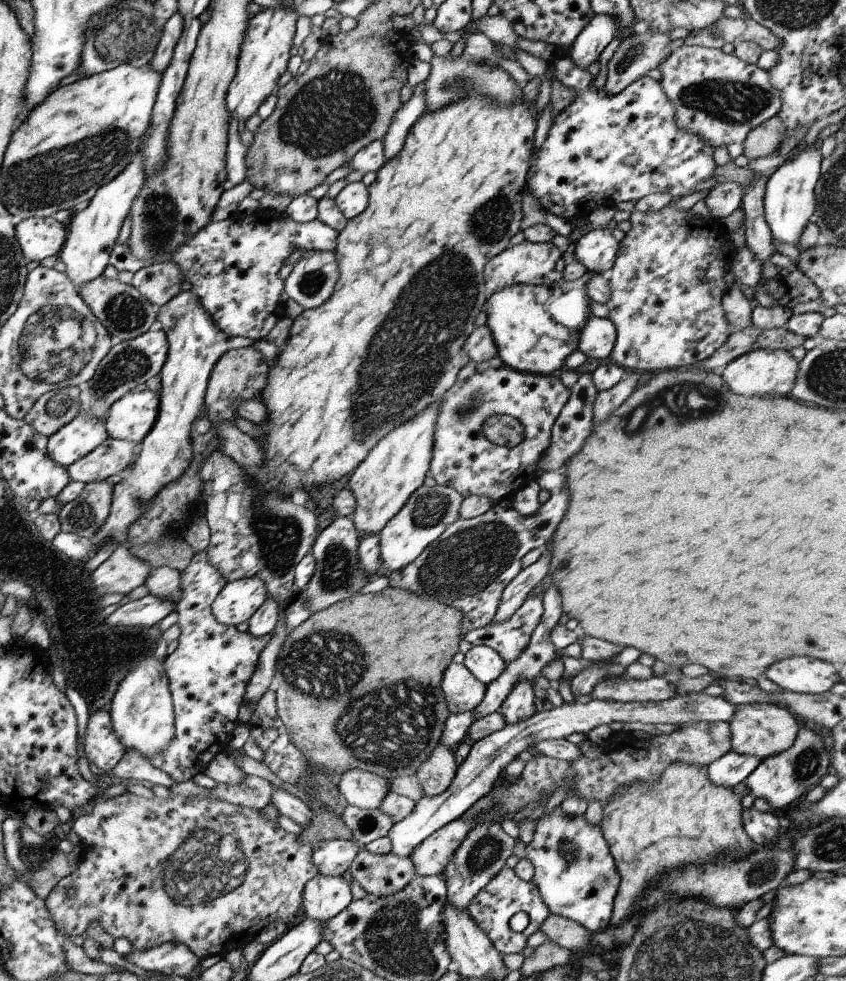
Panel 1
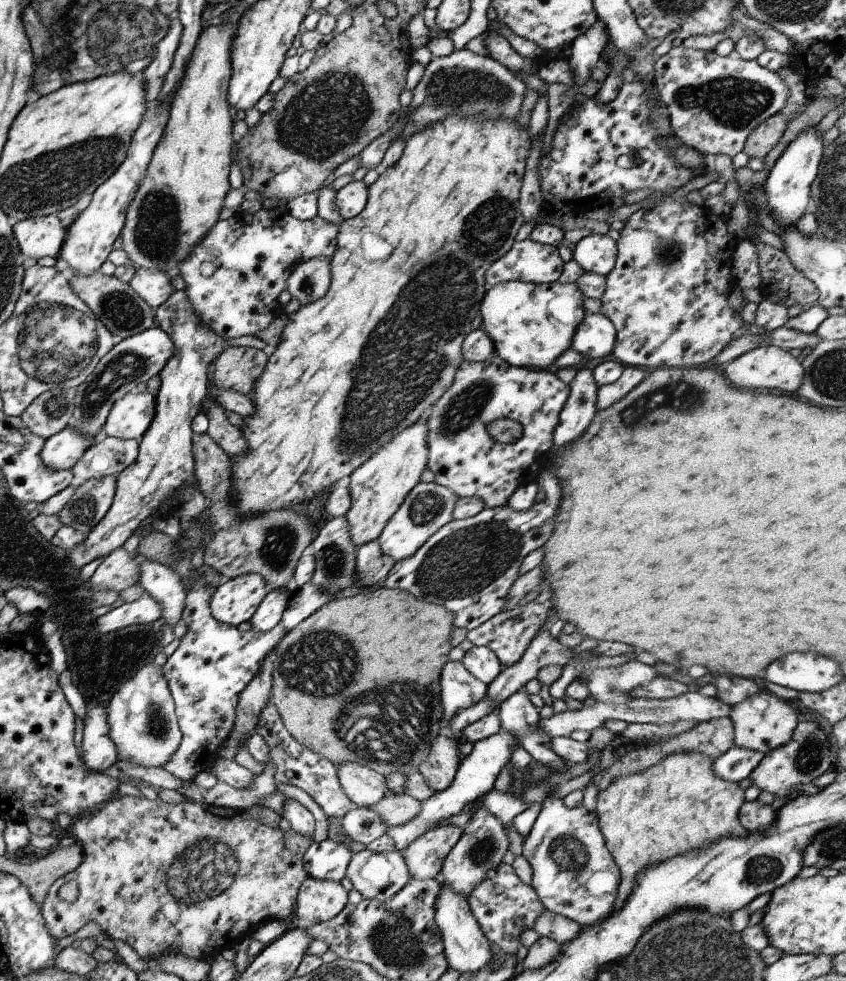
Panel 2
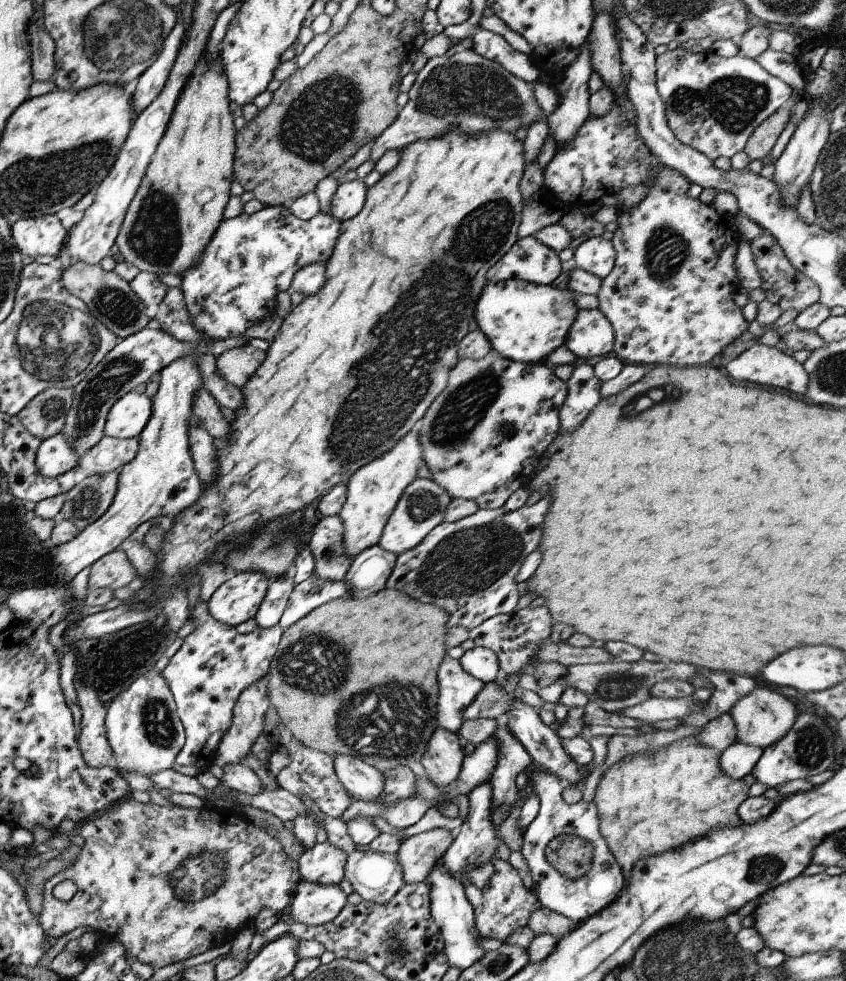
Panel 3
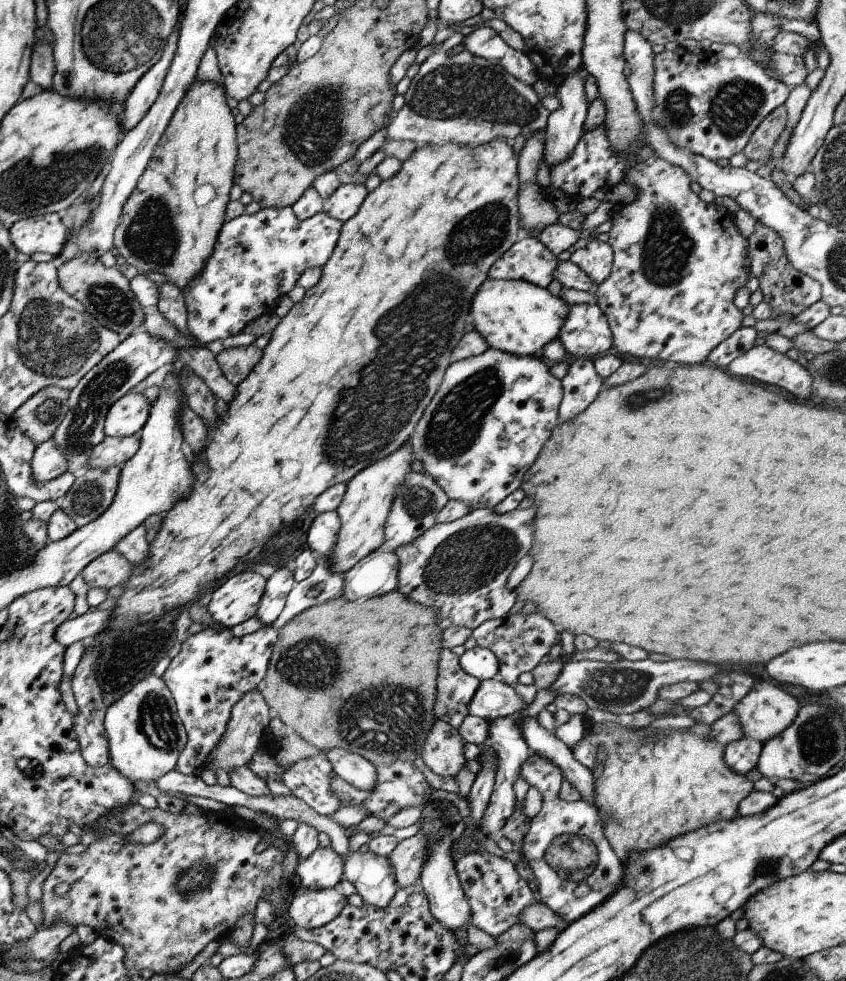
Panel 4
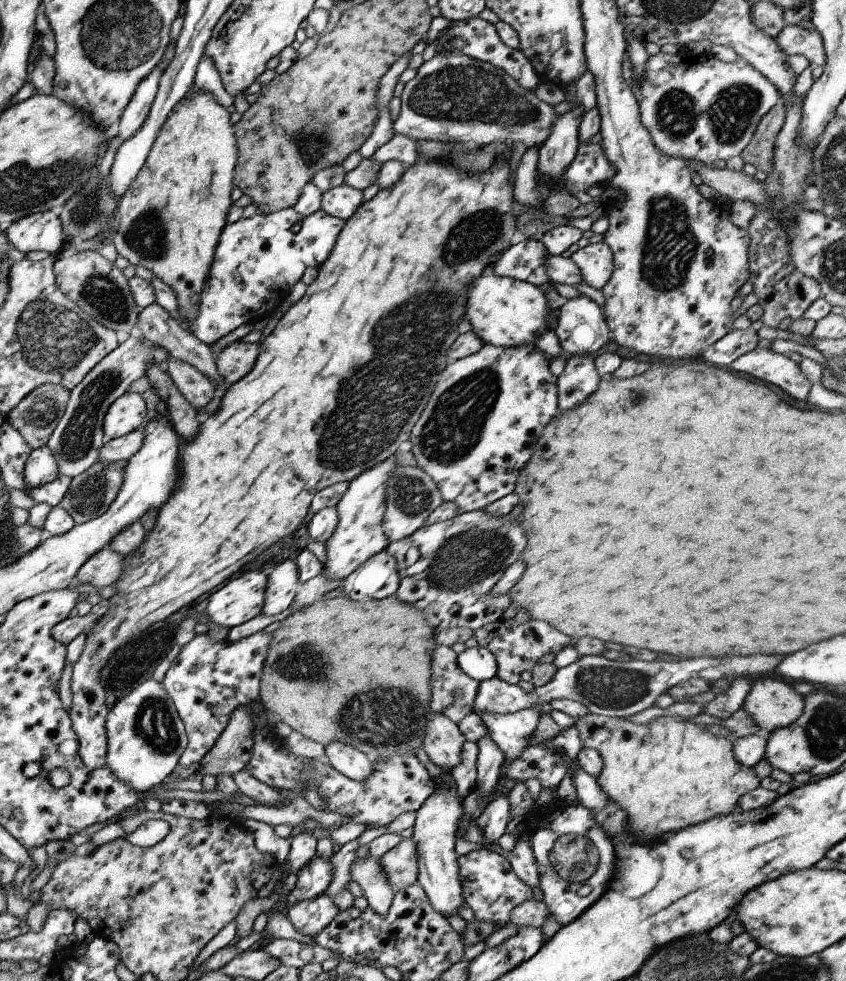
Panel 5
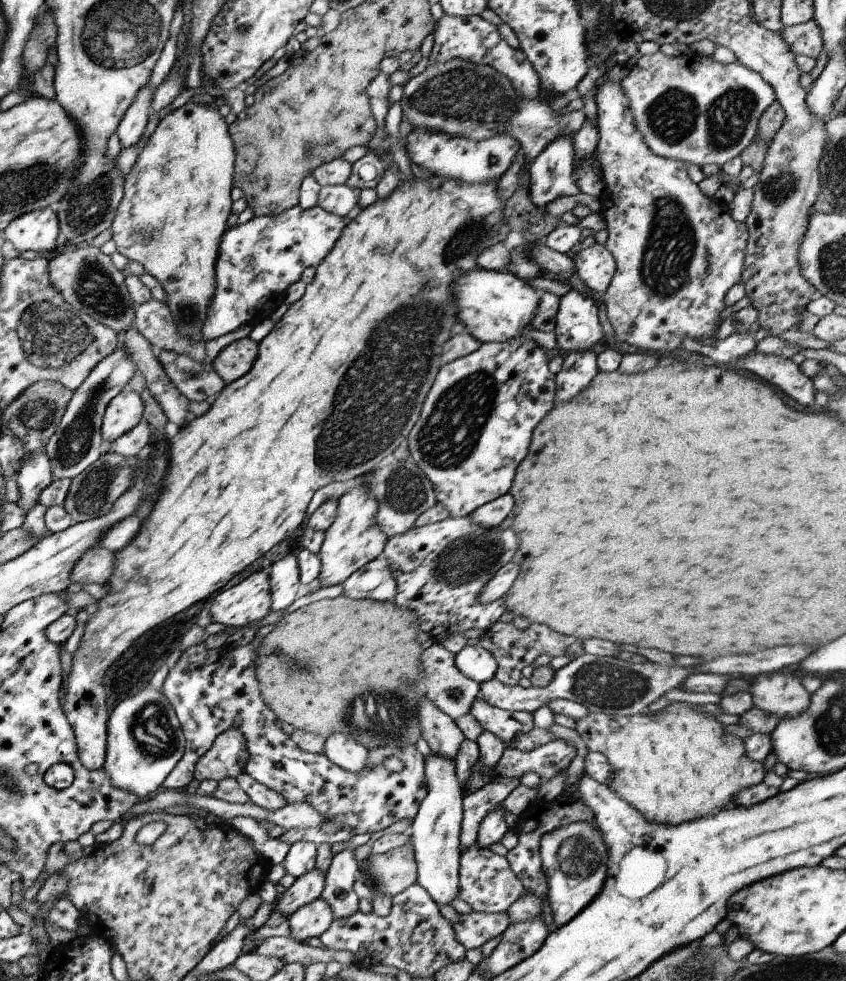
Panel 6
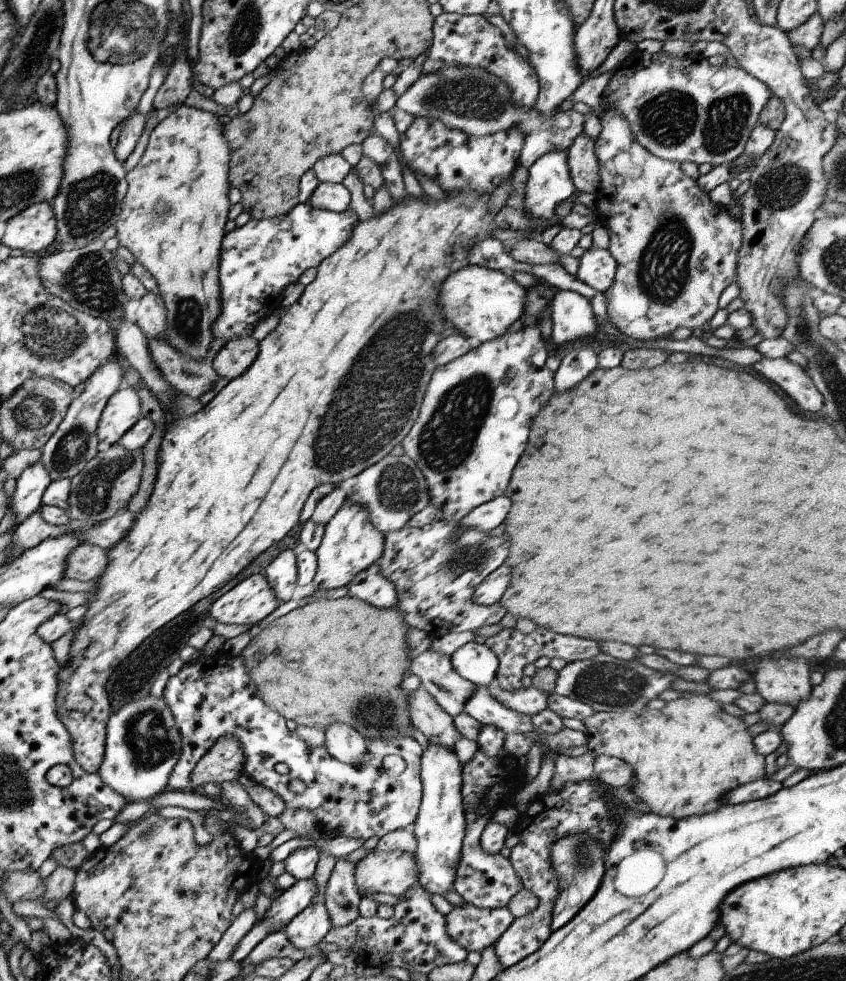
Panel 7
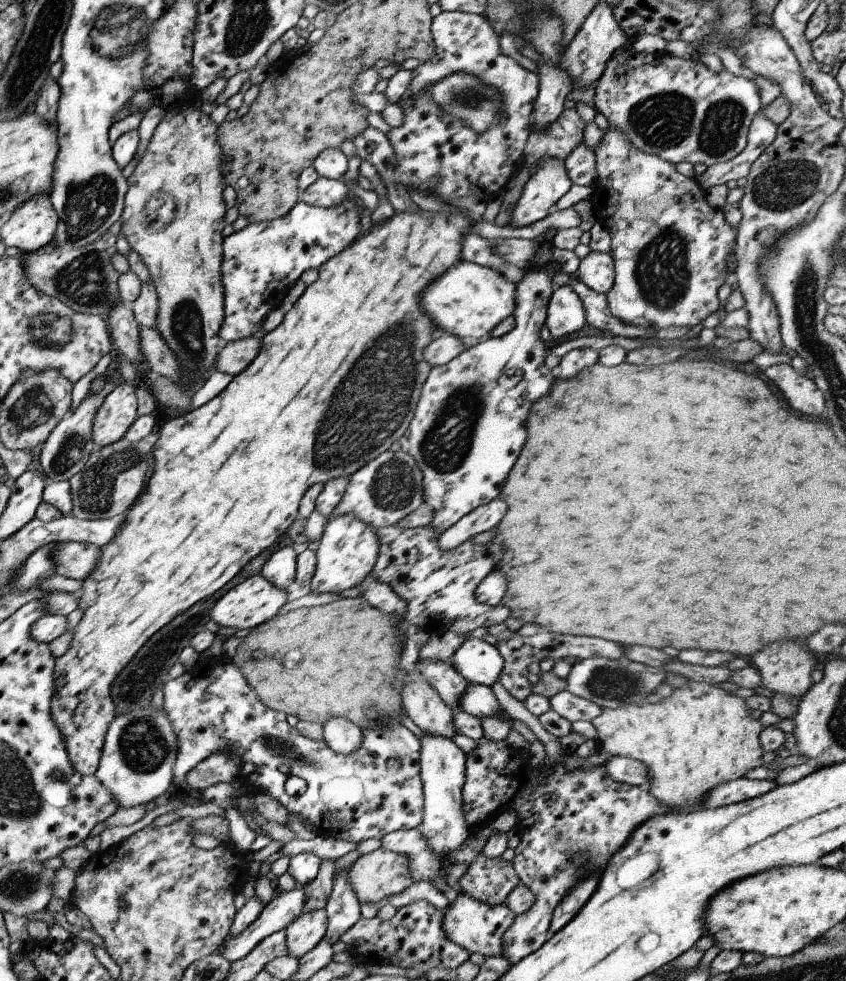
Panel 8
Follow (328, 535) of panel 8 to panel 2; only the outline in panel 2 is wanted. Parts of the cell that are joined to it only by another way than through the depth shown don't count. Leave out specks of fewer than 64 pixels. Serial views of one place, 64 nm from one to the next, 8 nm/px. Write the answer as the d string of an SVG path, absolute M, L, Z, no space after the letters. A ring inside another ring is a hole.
M424 416L402 430L397 436L394 436L387 444L384 444L375 454L372 454L363 464L360 464L348 476L348 491L350 505L347 512L343 514L343 518L347 521L350 541L355 548L359 548L365 543L376 540L381 530L389 518L393 516L395 510L404 496L417 484L421 472L426 468L427 451L426 451L426 420Z

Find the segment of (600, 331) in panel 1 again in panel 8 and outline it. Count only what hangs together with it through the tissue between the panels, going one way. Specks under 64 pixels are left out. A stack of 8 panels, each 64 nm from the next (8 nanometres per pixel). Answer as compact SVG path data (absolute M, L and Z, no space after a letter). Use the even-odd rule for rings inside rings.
M569 285L556 287L549 297L544 318L550 338L564 338L571 332L575 334L585 323L577 293Z

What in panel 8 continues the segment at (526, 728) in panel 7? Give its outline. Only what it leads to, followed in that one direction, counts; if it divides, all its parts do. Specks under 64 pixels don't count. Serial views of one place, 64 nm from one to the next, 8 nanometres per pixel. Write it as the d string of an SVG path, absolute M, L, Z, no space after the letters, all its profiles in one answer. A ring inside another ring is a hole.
M468 684L459 697L458 710L477 718L494 717L494 714L504 714L505 712L499 706L495 699L491 687L480 684Z

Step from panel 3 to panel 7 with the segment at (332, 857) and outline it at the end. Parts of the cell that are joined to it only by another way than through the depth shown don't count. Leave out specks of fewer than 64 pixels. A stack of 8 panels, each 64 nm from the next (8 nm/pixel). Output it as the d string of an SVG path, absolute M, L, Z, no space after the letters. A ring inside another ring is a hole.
M313 878L295 881L288 889L283 890L277 898L270 902L270 906L262 918L255 921L247 934L239 939L239 942L232 948L229 959L238 963L265 936L285 928L296 914L310 904L315 892Z

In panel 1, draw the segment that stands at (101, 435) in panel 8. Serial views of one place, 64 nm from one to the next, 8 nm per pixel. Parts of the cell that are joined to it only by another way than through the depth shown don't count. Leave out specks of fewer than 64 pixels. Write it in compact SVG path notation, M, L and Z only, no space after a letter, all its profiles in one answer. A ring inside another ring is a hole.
M148 389L125 392L105 414L105 432L111 438L139 444L155 422L158 404L158 393Z

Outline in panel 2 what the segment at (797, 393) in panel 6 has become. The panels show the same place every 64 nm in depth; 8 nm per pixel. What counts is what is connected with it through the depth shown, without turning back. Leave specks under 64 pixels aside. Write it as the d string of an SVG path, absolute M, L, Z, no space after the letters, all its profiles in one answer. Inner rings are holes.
M773 345L753 347L730 360L720 370L735 388L777 388L779 392L797 391L804 377L802 364L788 351Z

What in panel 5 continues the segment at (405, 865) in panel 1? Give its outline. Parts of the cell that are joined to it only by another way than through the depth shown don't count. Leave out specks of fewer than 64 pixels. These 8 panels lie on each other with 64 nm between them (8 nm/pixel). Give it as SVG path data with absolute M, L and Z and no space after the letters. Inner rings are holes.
M366 856L355 859L350 868L351 881L357 882L363 890L368 907L378 915L387 914L394 892L390 889L378 859Z

